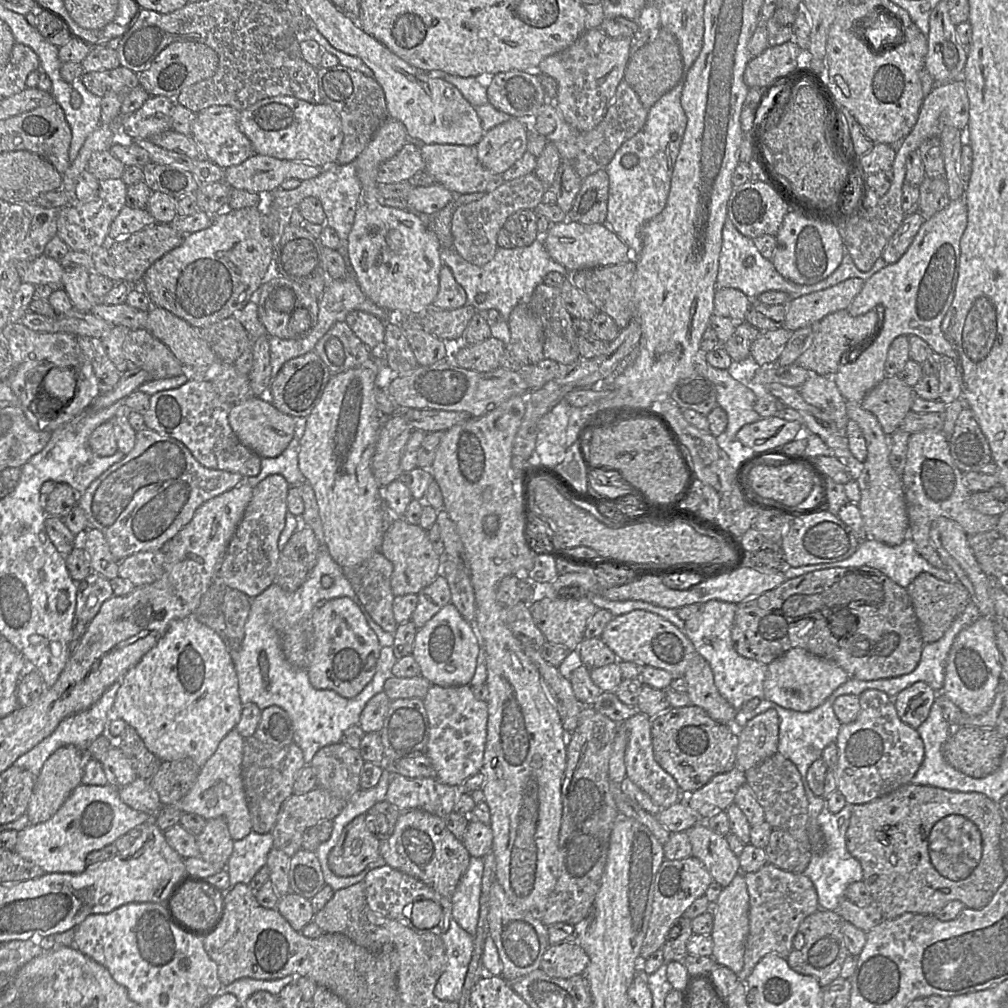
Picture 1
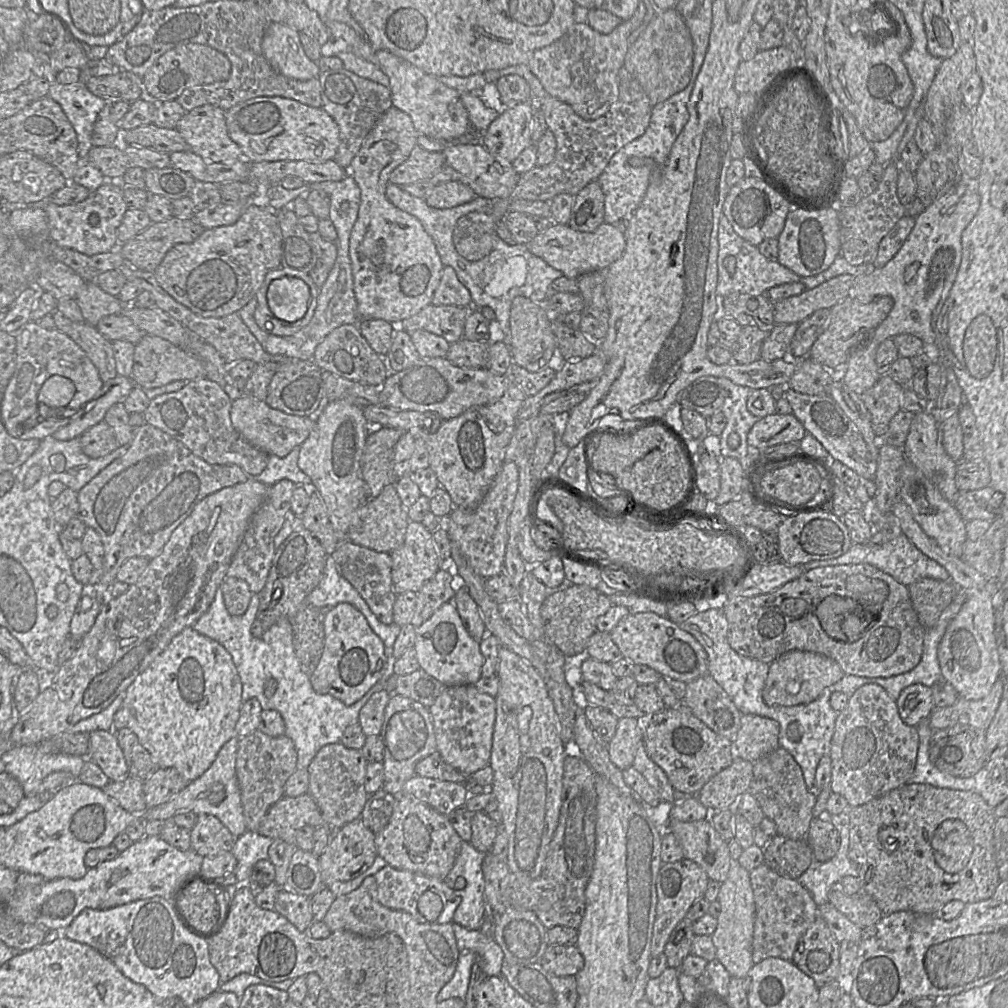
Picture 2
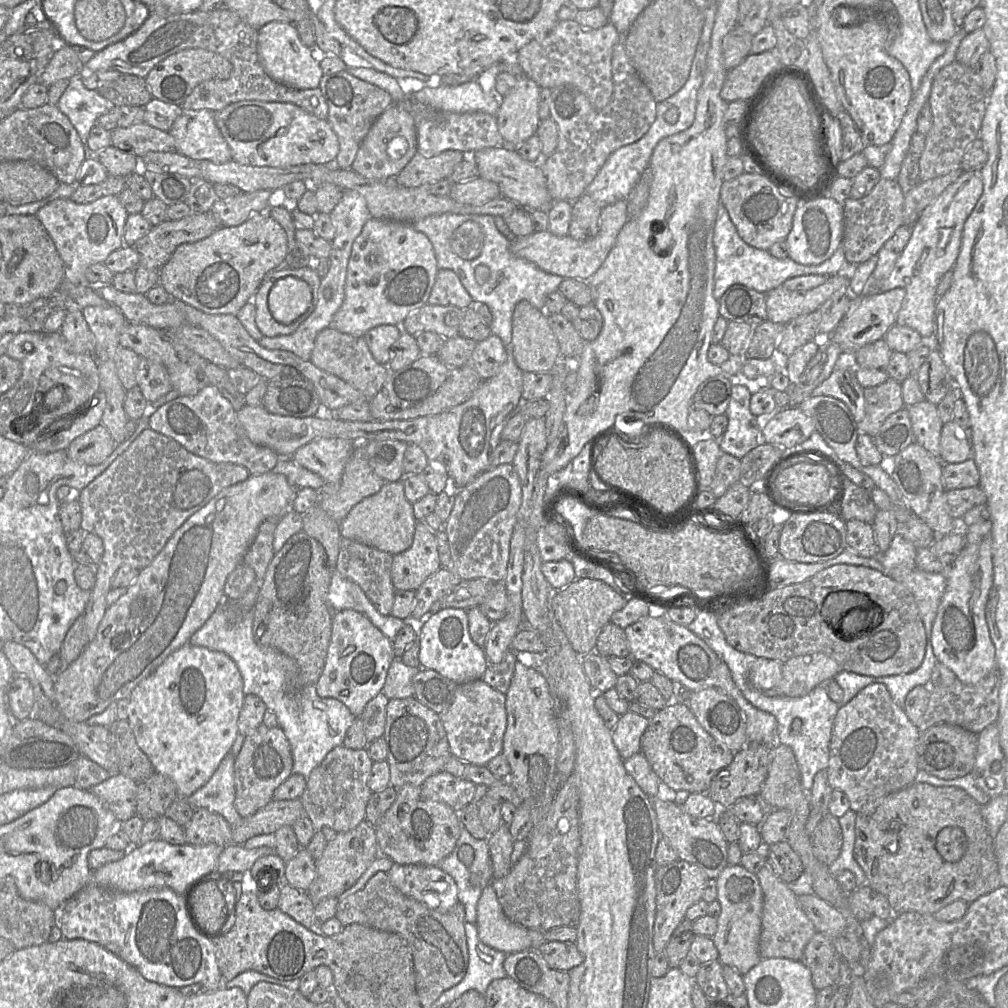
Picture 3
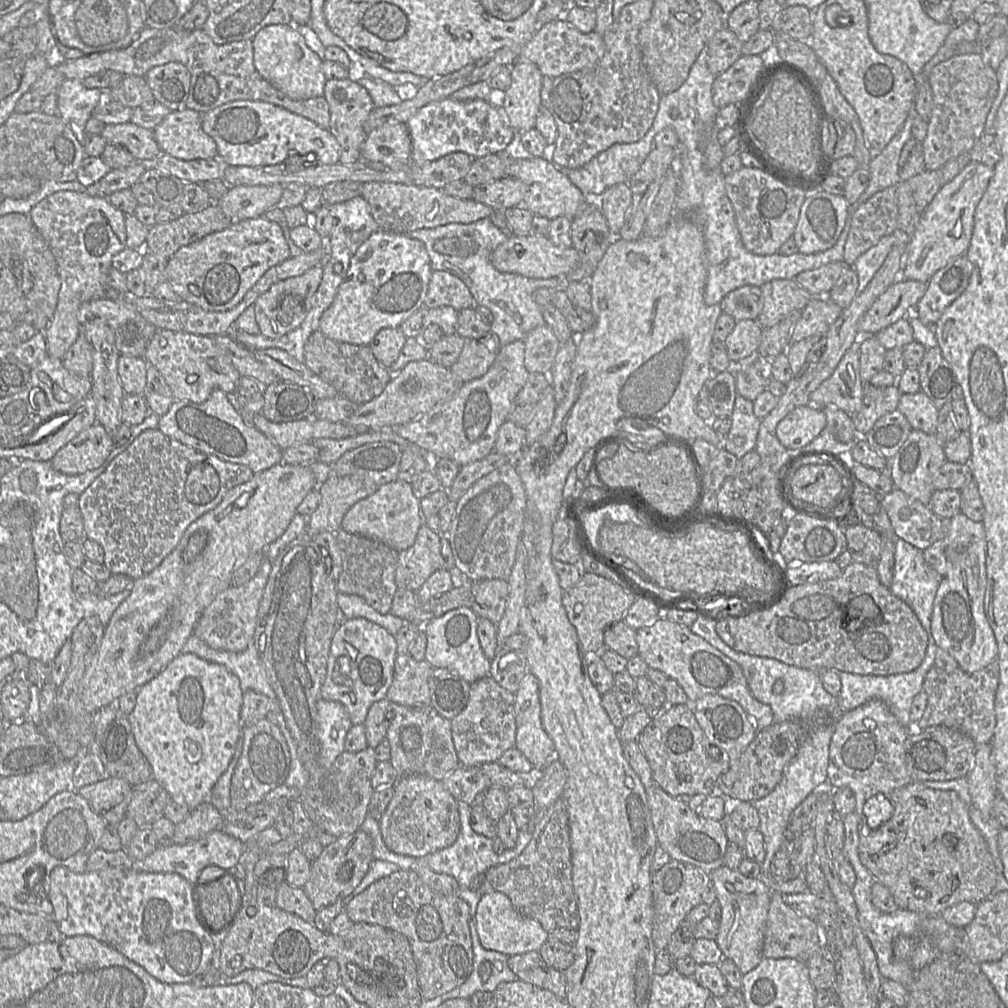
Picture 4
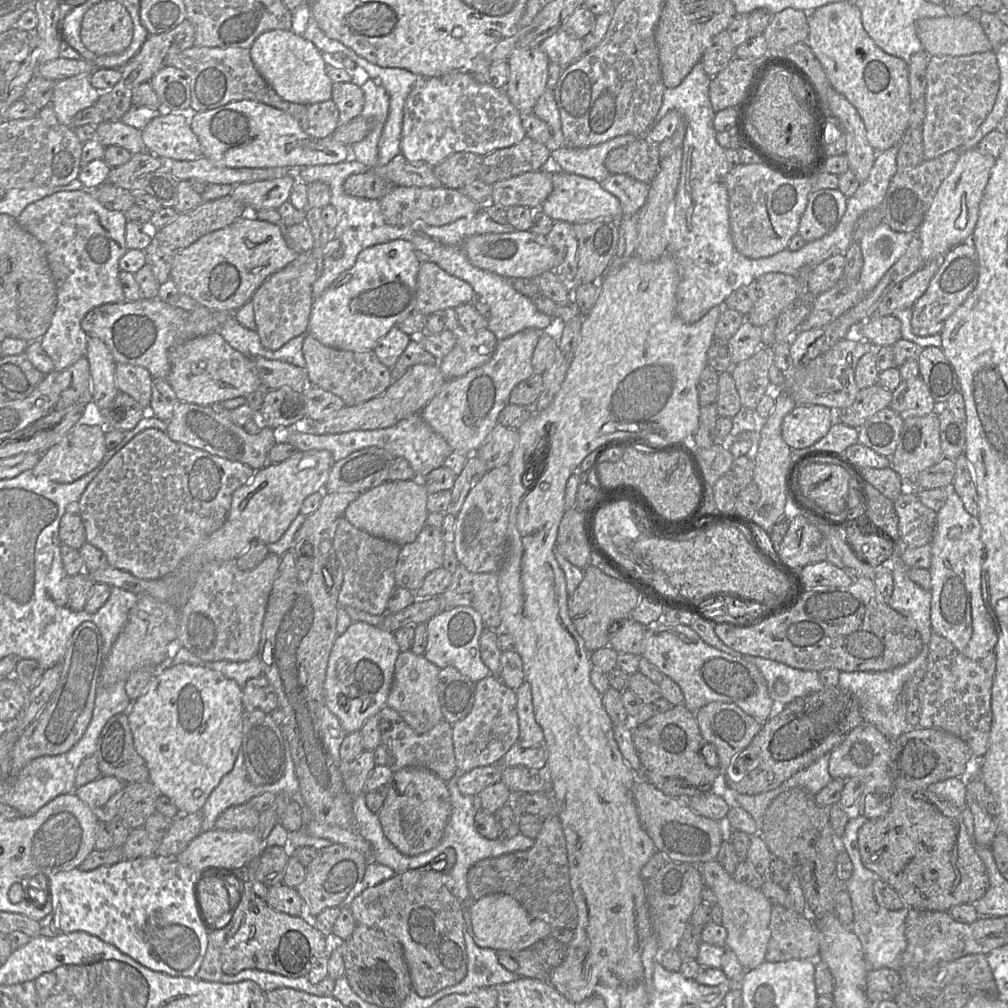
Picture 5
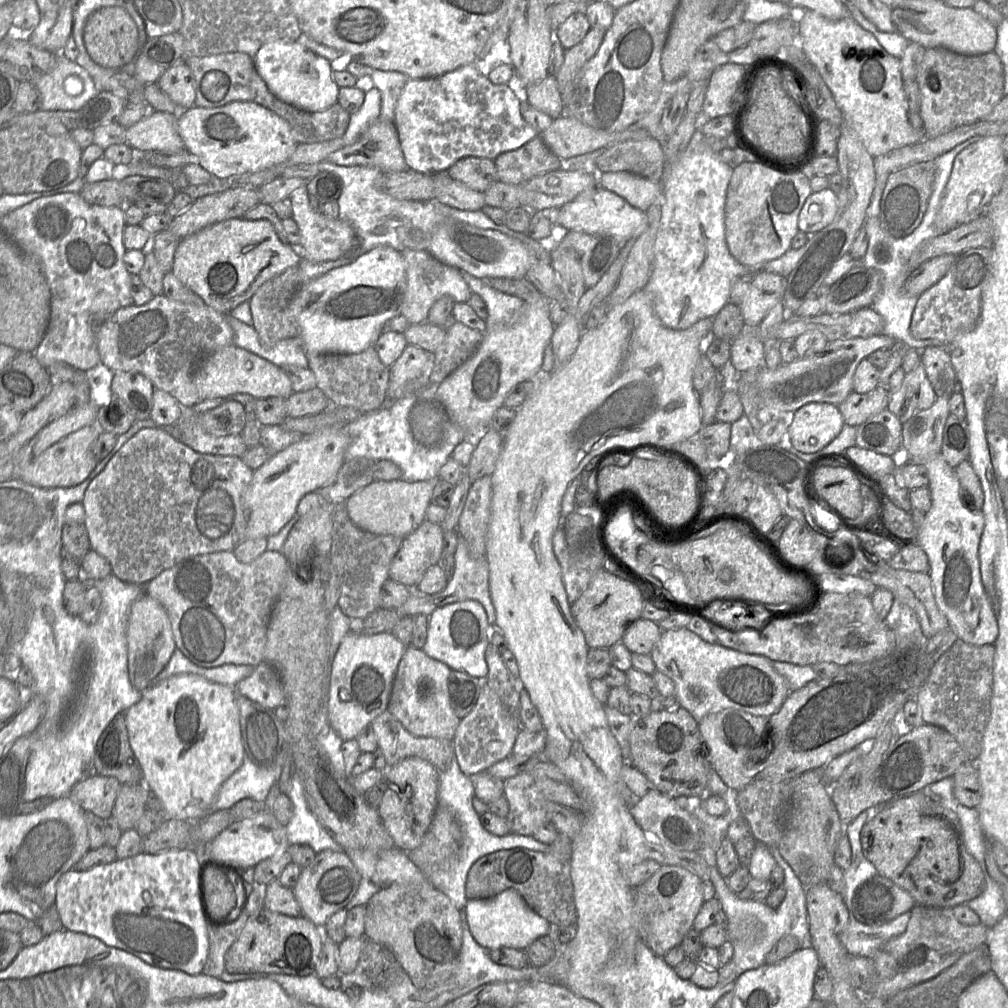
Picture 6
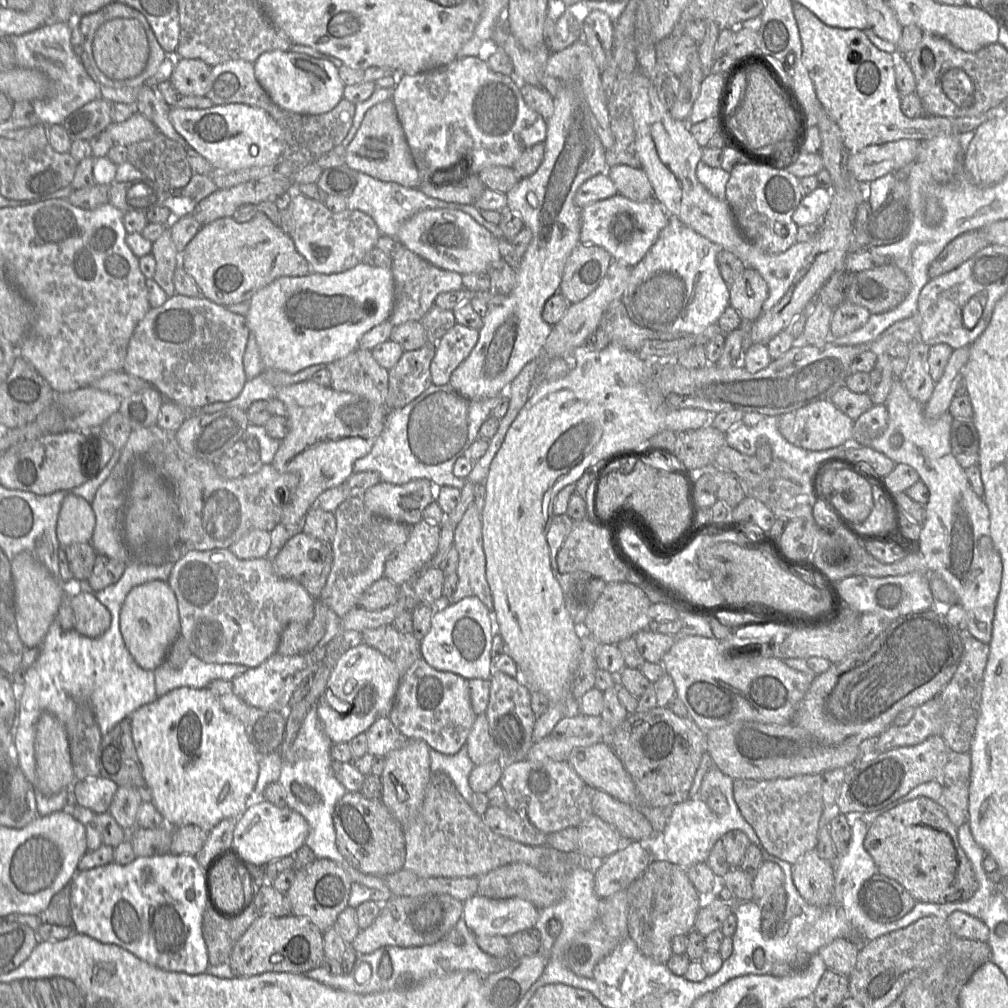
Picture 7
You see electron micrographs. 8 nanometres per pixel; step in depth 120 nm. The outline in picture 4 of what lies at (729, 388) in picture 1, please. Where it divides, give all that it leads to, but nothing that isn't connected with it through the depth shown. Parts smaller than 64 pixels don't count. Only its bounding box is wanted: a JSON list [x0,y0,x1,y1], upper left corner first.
[724,394,761,460]

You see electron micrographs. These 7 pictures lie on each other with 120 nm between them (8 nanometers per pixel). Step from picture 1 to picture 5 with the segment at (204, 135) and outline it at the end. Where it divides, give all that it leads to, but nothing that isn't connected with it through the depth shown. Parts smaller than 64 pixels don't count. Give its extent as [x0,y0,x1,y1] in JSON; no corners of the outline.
[142,111,202,161]

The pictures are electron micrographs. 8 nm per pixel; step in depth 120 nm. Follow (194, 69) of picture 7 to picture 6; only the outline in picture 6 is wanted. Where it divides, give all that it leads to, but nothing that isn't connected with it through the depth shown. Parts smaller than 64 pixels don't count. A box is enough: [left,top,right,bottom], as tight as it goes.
[157,60,196,110]

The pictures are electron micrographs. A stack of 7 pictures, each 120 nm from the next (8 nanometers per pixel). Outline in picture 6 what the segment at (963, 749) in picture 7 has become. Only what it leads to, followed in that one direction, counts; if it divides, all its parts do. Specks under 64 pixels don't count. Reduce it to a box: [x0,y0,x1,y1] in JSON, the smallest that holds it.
[915,639,995,761]

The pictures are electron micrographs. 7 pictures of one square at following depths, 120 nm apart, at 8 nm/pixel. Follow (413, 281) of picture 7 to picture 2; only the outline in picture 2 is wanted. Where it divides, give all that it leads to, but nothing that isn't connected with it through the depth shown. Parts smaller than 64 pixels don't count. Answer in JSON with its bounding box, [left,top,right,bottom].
[431,266,472,307]

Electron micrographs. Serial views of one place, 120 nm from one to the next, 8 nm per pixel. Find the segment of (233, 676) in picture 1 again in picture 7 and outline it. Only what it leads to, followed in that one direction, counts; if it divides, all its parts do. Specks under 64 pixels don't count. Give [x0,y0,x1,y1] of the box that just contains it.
[130,687,259,831]

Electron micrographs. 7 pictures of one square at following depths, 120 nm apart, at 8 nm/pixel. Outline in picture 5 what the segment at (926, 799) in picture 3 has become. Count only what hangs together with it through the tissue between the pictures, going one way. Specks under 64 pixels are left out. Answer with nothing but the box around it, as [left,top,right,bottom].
[858,789,989,912]

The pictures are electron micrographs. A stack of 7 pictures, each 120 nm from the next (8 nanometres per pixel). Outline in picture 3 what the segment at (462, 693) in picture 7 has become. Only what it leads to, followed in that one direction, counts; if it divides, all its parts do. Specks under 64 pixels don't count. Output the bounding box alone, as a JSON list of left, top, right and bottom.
[382,658,420,699]

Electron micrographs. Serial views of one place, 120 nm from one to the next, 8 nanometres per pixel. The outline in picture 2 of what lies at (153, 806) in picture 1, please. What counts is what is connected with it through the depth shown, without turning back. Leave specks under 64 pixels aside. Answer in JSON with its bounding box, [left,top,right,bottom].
[102,776,147,812]

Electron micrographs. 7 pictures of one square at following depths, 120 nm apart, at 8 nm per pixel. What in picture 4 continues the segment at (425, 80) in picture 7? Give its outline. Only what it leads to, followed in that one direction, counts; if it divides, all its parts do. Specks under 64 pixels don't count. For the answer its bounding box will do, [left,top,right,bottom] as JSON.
[406,97,518,165]

